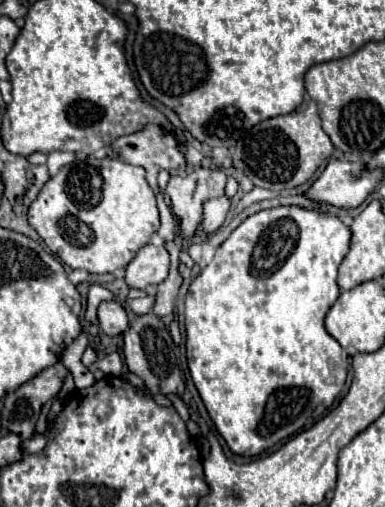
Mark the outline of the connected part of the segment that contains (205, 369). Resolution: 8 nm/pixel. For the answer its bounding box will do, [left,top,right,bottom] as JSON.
[185,206,349,456]

